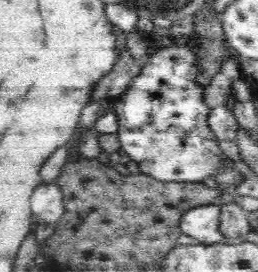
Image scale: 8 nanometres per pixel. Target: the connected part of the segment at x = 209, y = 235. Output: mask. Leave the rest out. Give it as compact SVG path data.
M213 203L188 208L183 212L183 217L180 217L180 232L209 246L217 244L223 240L219 233L220 215L220 206Z

